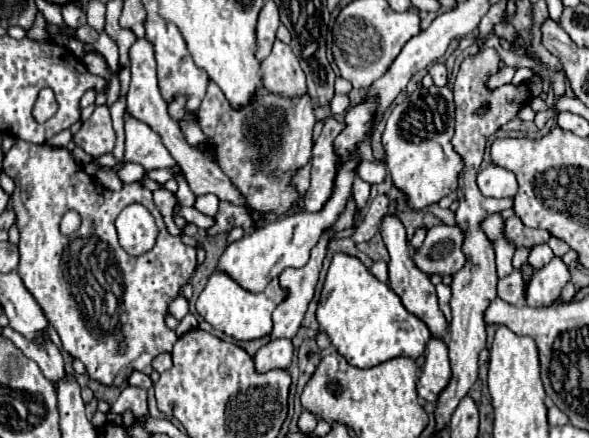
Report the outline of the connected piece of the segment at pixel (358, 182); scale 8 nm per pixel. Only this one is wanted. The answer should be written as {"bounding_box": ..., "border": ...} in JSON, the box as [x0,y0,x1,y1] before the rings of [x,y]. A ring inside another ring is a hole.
{"bounding_box":[352,175,370,211],"border":[[[358,175],[354,177],[354,185],[352,185],[352,195],[354,195],[354,199],[356,199],[356,203],[358,203],[358,211],[366,205],[366,201],[368,201],[368,197],[370,197],[370,185],[366,183],[366,181],[362,181]]]}

